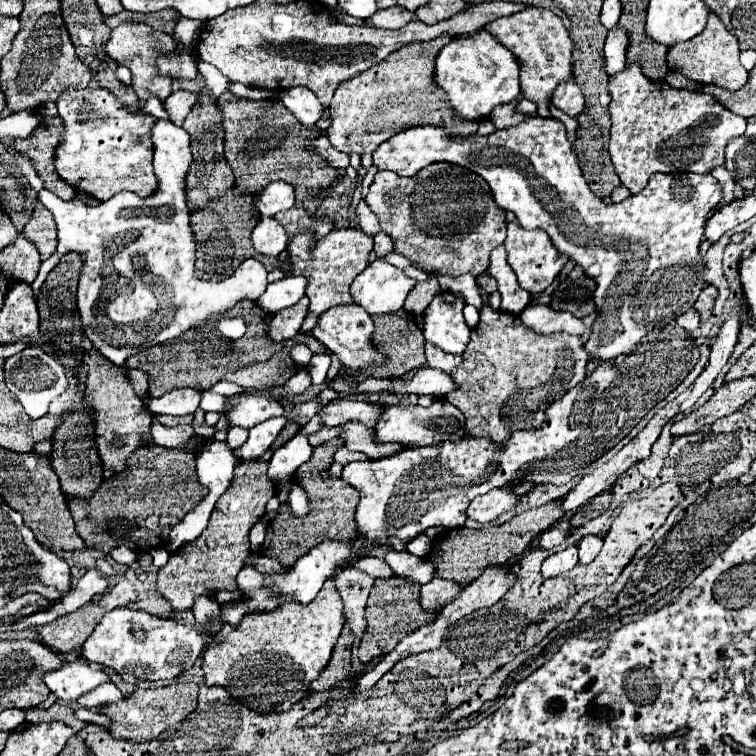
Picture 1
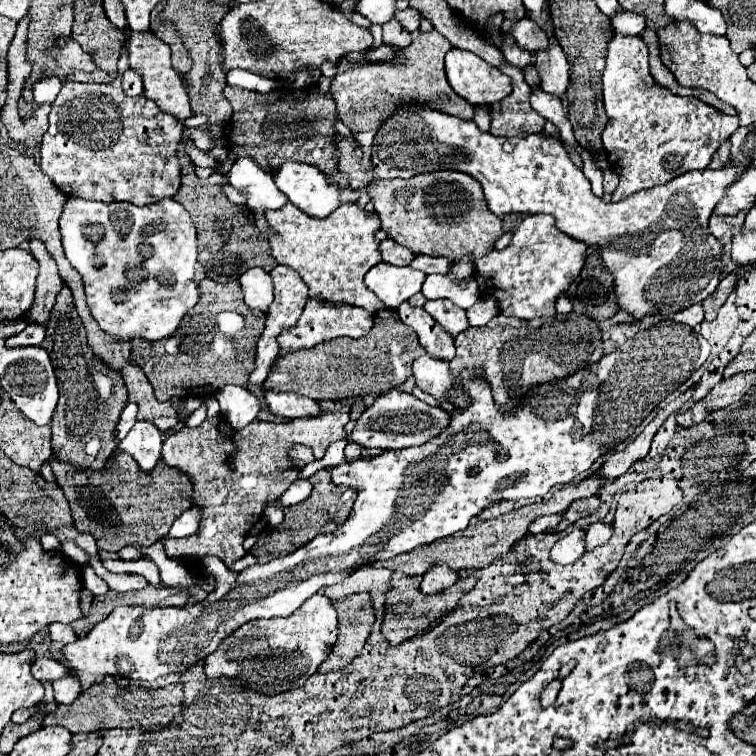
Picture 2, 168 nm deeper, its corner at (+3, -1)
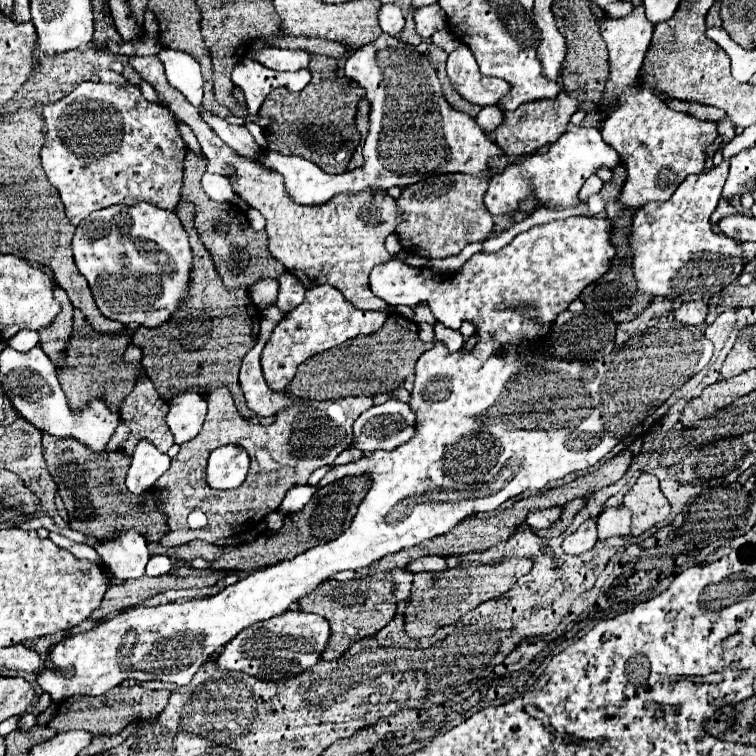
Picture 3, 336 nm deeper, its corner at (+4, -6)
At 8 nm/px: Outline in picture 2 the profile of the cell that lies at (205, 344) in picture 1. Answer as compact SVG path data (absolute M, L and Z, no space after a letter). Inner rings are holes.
M205 277L205 279L201 279L201 283L199 283L199 295L201 295L201 299L199 299L199 303L197 303L197 305L193 307L193 311L189 311L189 313L187 313L187 315L183 317L183 321L181 321L181 325L177 327L177 331L173 333L173 337L169 337L169 339L161 339L161 341L157 341L157 343L147 343L147 341L143 341L143 339L139 339L139 337L131 341L131 343L133 343L133 351L131 351L131 361L133 361L133 365L137 365L137 367L141 367L141 369L143 369L143 373L147 375L147 379L149 379L149 383L153 385L153 391L155 391L155 399L157 399L157 401L169 401L171 397L181 397L181 399L185 399L185 397L189 397L189 395L197 395L197 397L209 397L209 395L213 395L215 391L219 391L221 387L225 387L227 383L233 383L233 385L241 385L241 387L247 387L247 379L249 379L249 375L251 375L251 371L255 369L255 357L257 357L257 347L255 347L255 345L257 345L257 339L261 337L261 331L263 331L263 325L265 325L265 313L261 313L261 311L255 311L255 309L249 309L249 307L245 305L245 301L243 301L243 291L241 291L241 285L239 285L239 283L225 283L225 285L219 285L219 283L215 283L215 281L211 281L211 279L207 279L207 277ZM219 311L235 311L235 313L239 313L239 315L243 315L243 317L245 317L245 329L241 331L241 335L239 335L239 337L233 337L233 339L223 339L223 337L221 337L221 339L217 339L217 335L215 335L215 319L211 319L211 317L215 317L215 315L217 315Z

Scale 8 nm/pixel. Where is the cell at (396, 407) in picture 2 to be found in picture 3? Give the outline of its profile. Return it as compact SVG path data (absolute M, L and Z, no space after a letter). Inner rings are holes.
M396 398L364 410L354 422L354 446L360 452L394 450L412 436L414 412Z

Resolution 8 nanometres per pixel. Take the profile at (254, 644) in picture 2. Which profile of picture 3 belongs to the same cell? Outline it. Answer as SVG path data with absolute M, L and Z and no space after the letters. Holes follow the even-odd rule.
M288 610L284 612L284 616L254 624L252 628L246 628L234 640L230 640L218 656L218 668L242 670L260 680L278 682L312 668L320 660L322 650L328 644L328 636L330 626L328 620L324 620L322 616Z

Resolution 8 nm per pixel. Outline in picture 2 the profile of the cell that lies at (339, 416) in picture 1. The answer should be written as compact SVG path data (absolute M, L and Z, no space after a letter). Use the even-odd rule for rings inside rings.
M267 391L265 393L265 401L271 409L271 413L287 417L287 419L299 419L299 417L317 417L323 409L321 403L307 399L307 397L299 397L295 393L275 393L275 391Z

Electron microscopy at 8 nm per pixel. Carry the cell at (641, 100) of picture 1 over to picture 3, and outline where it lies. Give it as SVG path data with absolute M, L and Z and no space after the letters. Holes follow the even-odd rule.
M644 6L634 8L624 18L606 18L600 32L610 52L610 80L606 82L606 92L618 96L616 110L602 126L602 138L616 148L628 170L620 202L632 208L640 208L652 200L666 202L686 176L704 170L704 152L718 136L716 124L674 112L656 94L640 88L638 76L654 32L654 24L646 18Z

